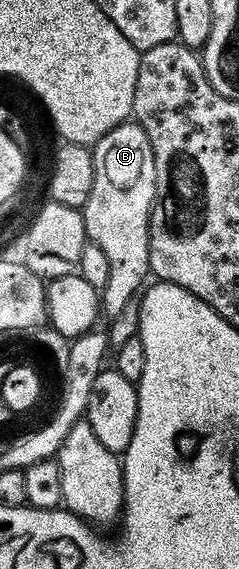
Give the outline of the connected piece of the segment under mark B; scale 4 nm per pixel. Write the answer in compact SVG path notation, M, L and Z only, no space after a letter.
M126 122L115 126L97 143L92 145L93 181L91 194L83 209L85 217L85 235L88 243L99 246L107 258L111 278L107 278L107 286L100 289L99 308L106 317L112 318L127 306L142 291L145 279L150 279L149 270L149 215L153 212L153 199L157 197L155 182L155 154L151 150L151 142L147 134L136 122Z

